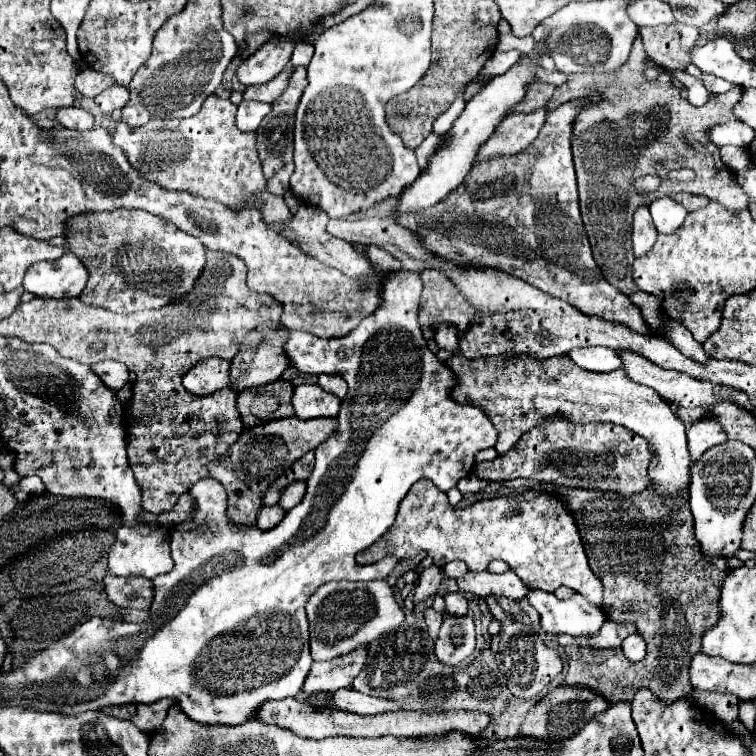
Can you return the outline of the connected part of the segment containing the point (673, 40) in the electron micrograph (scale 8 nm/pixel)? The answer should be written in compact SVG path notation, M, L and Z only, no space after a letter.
M675 26L641 28L641 38L647 56L663 68L683 68L689 64L689 54L679 48L679 32Z

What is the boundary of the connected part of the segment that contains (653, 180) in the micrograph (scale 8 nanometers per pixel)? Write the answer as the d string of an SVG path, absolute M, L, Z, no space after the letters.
M643 176L643 178L639 178L637 180L637 190L639 192L643 192L643 194L649 194L649 192L653 192L653 190L657 190L657 186L661 184L661 178L659 176Z

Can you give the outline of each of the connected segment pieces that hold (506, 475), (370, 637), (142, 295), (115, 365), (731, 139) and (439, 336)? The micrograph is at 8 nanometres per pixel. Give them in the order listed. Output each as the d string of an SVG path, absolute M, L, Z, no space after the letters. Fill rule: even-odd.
M545 420L521 436L521 440L499 460L481 466L485 480L533 478L567 488L613 490L621 496L633 496L649 486L647 466L651 450L647 440L617 424L573 424L571 420Z
M371 580L371 582L327 582L323 584L307 602L307 618L311 632L311 656L313 660L333 660L337 656L345 656L345 652L353 652L359 646L369 646L381 634L391 632L401 626L405 620L403 608L395 600L395 590L387 580Z
M121 208L121 210L113 210L113 212L81 214L81 216L73 218L73 220L69 222L69 250L73 250L77 256L81 256L81 260L85 262L85 266L87 266L87 270L89 270L89 282L87 282L87 286L85 286L85 292L81 292L79 300L81 300L83 304L87 304L87 306L99 306L99 308L105 308L105 310L111 310L111 312L117 312L117 314L133 314L133 312L141 312L141 310L161 310L161 308L165 308L165 306L169 306L169 304L181 302L183 296L193 290L195 282L201 278L203 268L205 268L205 246L203 246L197 238L193 238L191 234L179 230L173 222L163 220L163 218L159 218L159 216L155 216L155 214L149 214L149 212L145 212L145 210L125 210L125 208ZM143 230L145 230L145 236L143 236L143 240L141 240L141 246L139 246L139 250L135 250L135 254L131 256L131 232L143 232Z
M103 360L91 366L91 370L103 380L103 384L111 390L121 390L129 382L129 370L123 362L113 362L113 360Z
M729 122L729 124L719 124L717 128L711 128L709 130L709 138L721 146L741 146L741 148L747 148L753 138L755 138L755 132L745 126L743 122Z
M439 324L435 328L433 340L437 342L437 346L441 350L447 350L447 352L453 352L453 354L459 350L459 332L455 328L451 328L451 324Z

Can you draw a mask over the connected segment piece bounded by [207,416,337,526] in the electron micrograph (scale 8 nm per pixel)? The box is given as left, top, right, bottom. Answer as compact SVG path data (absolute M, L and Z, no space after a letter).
M297 416L271 420L253 428L245 428L237 444L227 450L221 458L213 460L207 468L211 478L219 480L229 498L227 498L227 520L235 526L255 526L257 512L261 508L261 498L265 488L277 480L295 460L299 460L305 452L315 450L323 444L337 428L337 420L317 418L317 420L301 420Z

